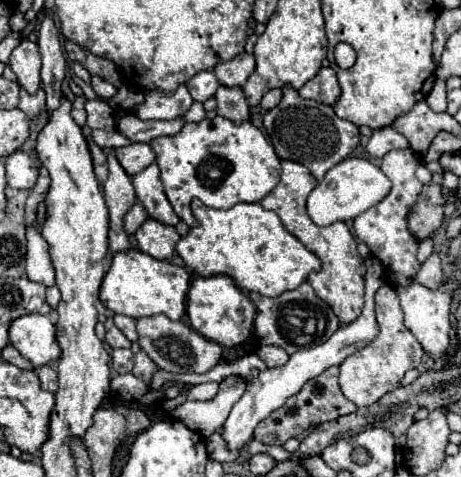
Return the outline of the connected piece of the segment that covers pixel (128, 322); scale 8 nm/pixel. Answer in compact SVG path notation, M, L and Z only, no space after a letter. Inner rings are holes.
M114 315L114 325L130 339L130 341L136 341L138 339L138 333L136 333L136 321L132 317L126 317L126 315Z

